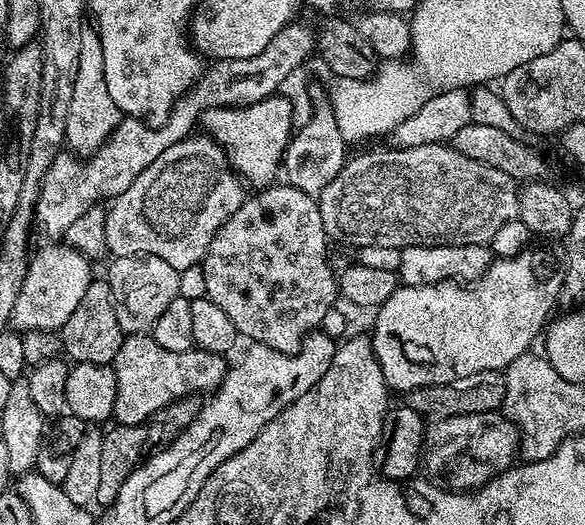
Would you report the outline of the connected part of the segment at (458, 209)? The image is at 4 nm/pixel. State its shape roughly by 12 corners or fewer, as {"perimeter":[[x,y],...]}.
{"perimeter":[[449,144],[348,157],[332,243],[490,244],[516,179]]}

